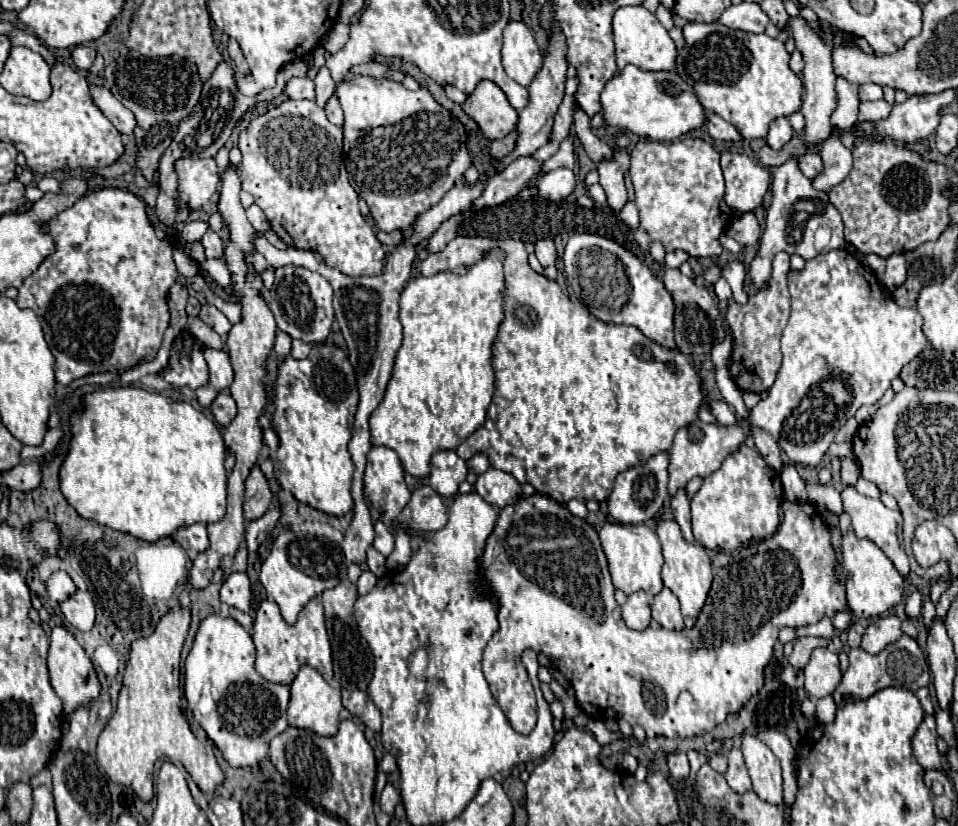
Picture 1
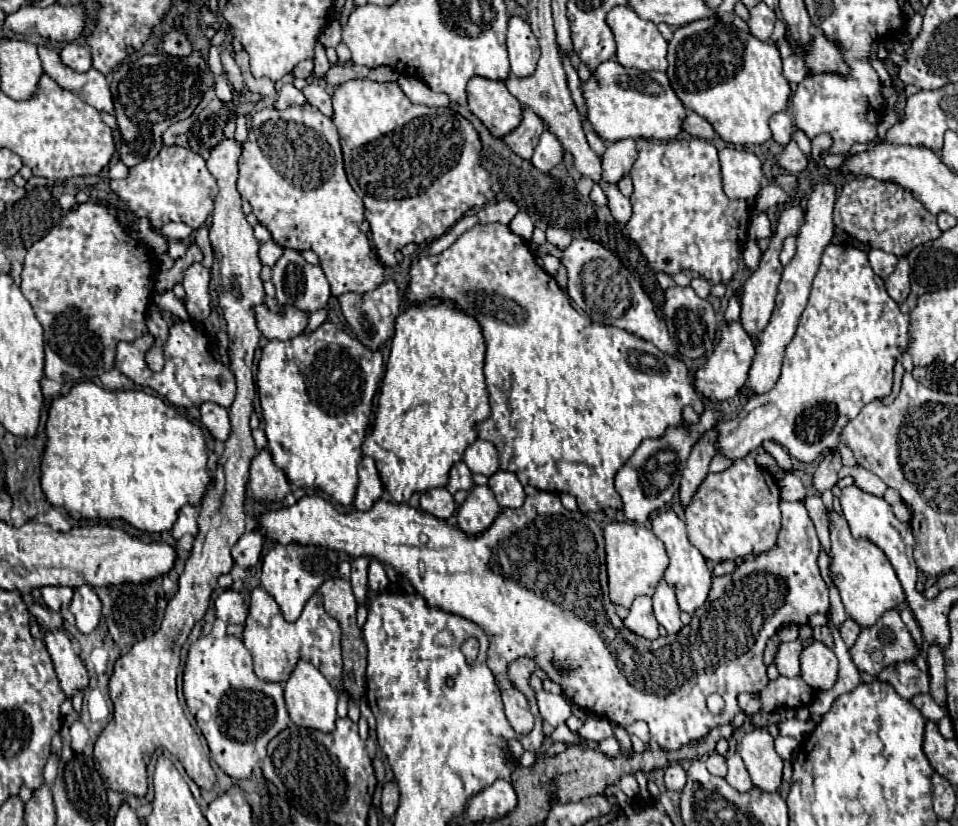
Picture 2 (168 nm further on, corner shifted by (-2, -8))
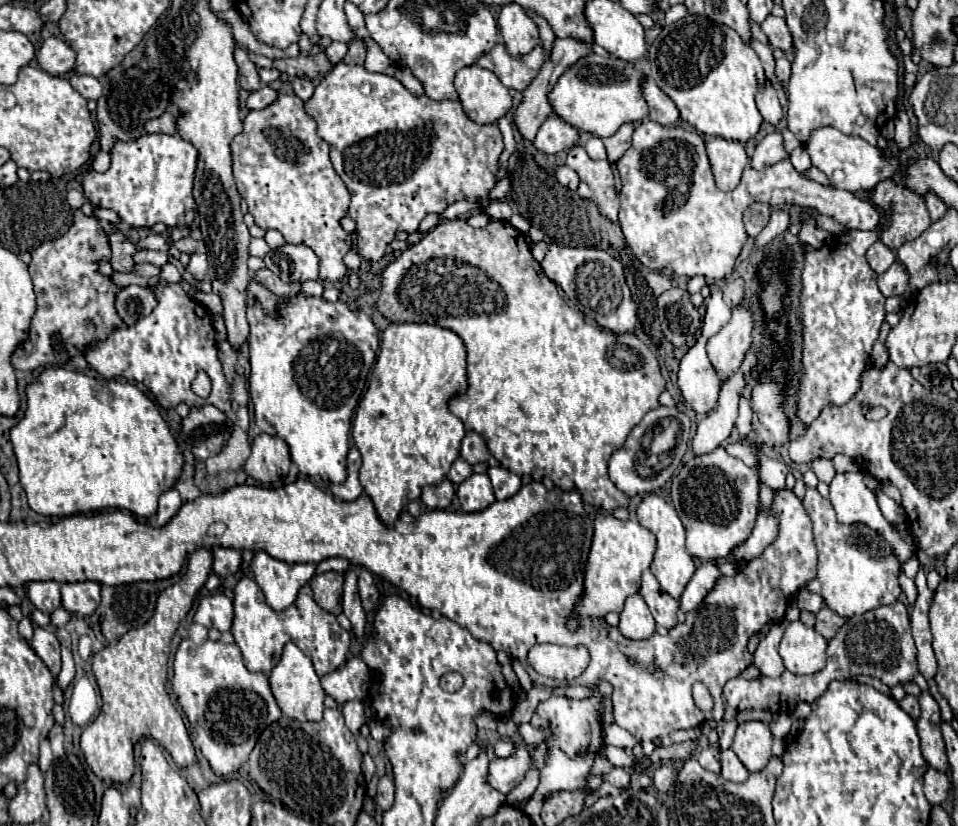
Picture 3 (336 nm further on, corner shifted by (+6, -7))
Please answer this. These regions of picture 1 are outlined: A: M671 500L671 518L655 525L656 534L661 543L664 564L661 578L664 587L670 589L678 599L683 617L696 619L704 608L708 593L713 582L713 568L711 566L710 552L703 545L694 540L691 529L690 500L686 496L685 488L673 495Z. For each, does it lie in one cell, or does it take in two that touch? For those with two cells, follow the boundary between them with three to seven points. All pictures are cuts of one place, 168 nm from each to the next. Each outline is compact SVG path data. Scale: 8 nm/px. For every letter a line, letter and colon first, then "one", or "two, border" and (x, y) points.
A: two, border (670, 518), (679, 527), (683, 538), (695, 543)

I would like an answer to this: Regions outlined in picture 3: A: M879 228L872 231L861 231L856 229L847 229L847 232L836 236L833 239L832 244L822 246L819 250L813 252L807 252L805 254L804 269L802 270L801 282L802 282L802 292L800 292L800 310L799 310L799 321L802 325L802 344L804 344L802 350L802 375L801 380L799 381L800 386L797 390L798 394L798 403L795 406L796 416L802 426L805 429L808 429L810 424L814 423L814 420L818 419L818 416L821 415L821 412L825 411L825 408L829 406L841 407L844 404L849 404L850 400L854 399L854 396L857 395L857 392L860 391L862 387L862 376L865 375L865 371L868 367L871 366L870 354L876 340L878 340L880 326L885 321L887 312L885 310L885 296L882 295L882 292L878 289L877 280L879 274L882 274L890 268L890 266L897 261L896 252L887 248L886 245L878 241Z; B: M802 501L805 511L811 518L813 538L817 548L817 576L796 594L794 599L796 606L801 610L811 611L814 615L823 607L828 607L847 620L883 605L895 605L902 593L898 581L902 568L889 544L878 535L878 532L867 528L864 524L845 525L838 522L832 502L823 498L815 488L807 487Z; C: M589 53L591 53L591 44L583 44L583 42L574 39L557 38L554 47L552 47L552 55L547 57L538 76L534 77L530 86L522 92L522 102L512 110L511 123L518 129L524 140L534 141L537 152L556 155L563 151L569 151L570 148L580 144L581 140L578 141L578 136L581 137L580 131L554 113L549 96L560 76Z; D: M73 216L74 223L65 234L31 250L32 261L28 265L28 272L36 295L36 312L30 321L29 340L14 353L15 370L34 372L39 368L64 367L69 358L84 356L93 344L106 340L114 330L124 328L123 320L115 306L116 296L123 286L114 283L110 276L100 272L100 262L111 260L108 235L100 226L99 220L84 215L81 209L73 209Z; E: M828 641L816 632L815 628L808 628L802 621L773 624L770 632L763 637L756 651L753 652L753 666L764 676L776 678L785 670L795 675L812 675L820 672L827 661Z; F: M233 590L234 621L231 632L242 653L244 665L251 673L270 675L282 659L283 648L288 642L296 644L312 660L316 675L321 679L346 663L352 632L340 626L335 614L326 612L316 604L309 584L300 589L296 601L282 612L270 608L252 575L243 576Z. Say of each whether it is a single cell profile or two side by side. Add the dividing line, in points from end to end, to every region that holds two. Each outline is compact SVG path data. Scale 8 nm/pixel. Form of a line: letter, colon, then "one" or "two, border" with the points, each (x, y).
A: two, border (877, 241), (865, 252), (865, 257), (869, 266), (878, 275)
B: two, border (805, 588), (815, 591), (822, 598), (825, 606)
C: two, border (553, 113), (539, 126), (534, 140)
D: one
E: two, border (785, 623), (781, 640), (778, 644), (778, 653), (786, 669)
F: one

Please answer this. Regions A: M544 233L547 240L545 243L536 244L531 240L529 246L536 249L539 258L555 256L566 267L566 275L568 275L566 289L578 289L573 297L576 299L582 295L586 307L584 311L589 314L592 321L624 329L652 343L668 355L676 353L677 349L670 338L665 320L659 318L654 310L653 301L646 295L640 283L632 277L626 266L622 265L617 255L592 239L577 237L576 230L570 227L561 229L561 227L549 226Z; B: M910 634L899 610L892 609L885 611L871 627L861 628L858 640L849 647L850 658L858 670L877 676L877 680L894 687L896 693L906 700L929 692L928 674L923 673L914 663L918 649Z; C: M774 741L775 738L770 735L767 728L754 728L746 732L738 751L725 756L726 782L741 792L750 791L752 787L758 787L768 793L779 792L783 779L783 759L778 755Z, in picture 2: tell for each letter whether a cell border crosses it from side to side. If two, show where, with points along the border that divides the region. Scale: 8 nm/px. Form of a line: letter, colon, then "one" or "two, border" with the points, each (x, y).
A: two, border (575, 235), (564, 248), (559, 248), (547, 241)
B: two, border (913, 662), (911, 660), (899, 661), (882, 669), (876, 675)
C: two, border (738, 751), (746, 772), (755, 786)

